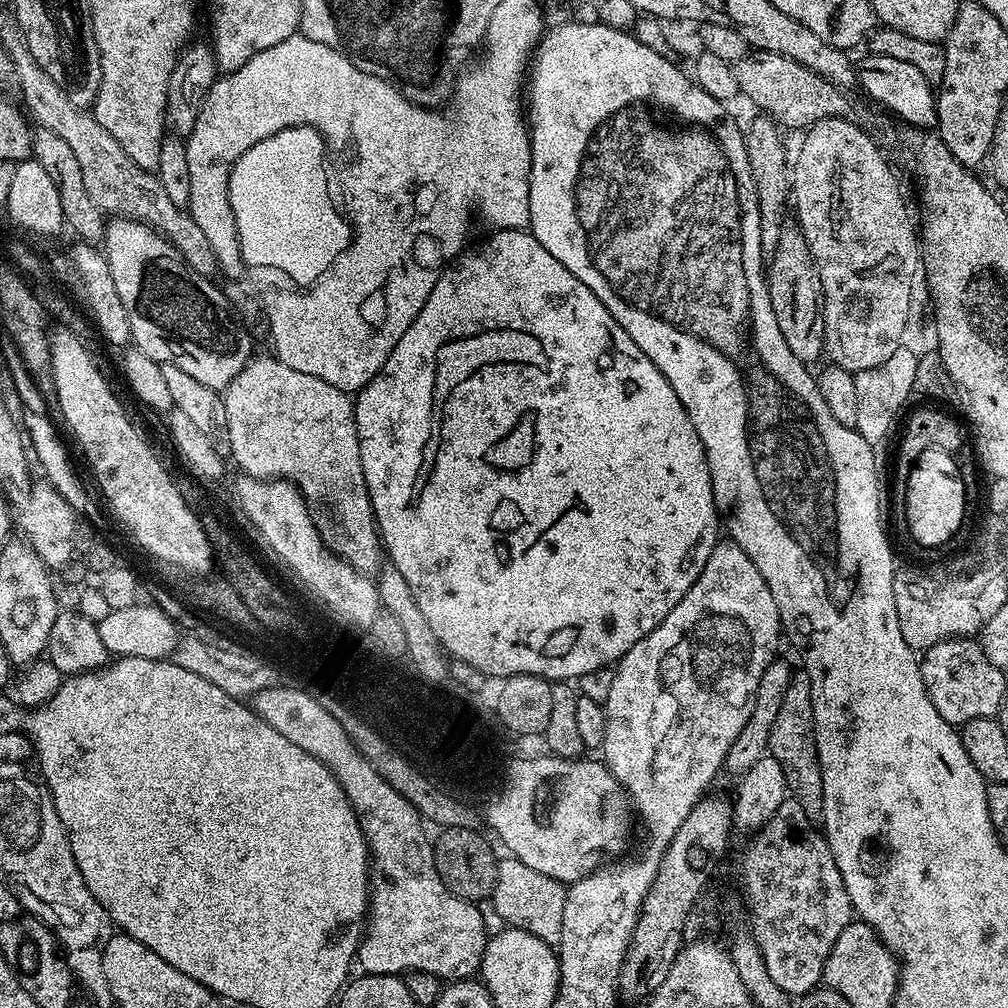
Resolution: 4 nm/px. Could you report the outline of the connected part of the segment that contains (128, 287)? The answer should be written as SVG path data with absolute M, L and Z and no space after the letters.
M109 219L102 239L102 253L108 260L110 278L114 278L118 298L122 298L122 306L126 306L126 318L130 318L131 343L159 365L173 364L178 366L178 370L186 370L186 374L190 374L190 378L198 378L202 386L217 390L227 388L253 355L254 340L242 330L233 305L228 303L221 289L216 284L212 285L209 277L194 271L169 240L138 220Z

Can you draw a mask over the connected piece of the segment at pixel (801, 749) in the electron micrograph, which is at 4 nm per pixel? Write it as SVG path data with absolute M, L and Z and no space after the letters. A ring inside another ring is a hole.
M802 670L793 671L790 684L786 686L786 692L782 694L782 706L778 706L778 718L774 718L774 730L770 730L768 752L782 766L789 797L796 800L798 806L802 806L802 811L805 812L808 820L823 821L822 770L820 769L820 759L816 753L816 728L812 724L812 691L810 690L810 678Z

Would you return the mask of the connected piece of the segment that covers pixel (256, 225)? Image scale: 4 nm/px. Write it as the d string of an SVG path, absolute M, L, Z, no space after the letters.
M304 124L287 128L246 150L234 162L228 179L228 201L236 223L236 240L245 265L273 268L293 280L293 285L310 286L336 261L352 243L352 225L348 217L336 207L328 192L326 145L318 130Z

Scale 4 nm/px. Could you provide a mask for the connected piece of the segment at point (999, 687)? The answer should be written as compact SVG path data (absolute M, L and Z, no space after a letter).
M955 638L938 642L934 646L922 652L919 657L920 673L922 682L926 686L926 694L930 694L930 702L934 702L934 710L946 722L953 726L963 726L974 718L986 718L987 716L995 717L1000 710L1000 703L1006 699L1004 692L1005 673L986 658L979 642L972 638Z

